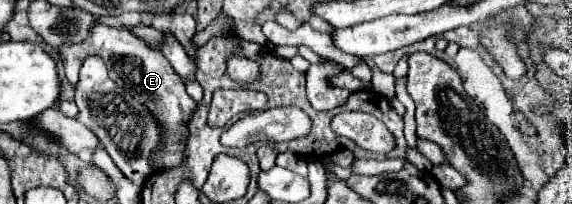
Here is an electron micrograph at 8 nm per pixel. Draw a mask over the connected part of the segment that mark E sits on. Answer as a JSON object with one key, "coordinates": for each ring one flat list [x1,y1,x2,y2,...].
{"coordinates":[[95,25,95,27,91,27,91,37,87,37,81,43,73,43,73,45,63,43,57,47,57,53,59,53,59,59,63,61,65,77,72,85,77,84,79,80,79,70,83,59,87,55,101,55,107,63,111,79,121,89,131,93,133,99,147,105,149,111,159,121,161,129,165,131,161,151,153,153,153,169,159,171,159,169,169,169,173,165,183,167,183,161,185,161,183,151,185,151,187,139,189,139,189,121,191,121,191,115,195,113,197,103,187,95,183,79,175,73,175,69,171,67,171,63,165,59,165,55,161,51,151,51,135,35,131,35,125,29]]}

